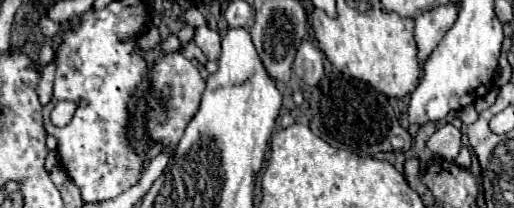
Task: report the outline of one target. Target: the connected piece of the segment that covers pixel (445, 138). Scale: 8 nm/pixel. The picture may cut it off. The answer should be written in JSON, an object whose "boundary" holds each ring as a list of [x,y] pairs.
{"boundary":[[[446,123],[438,127],[438,131],[426,141],[426,145],[434,155],[454,161],[462,147],[462,133],[452,123]]]}

